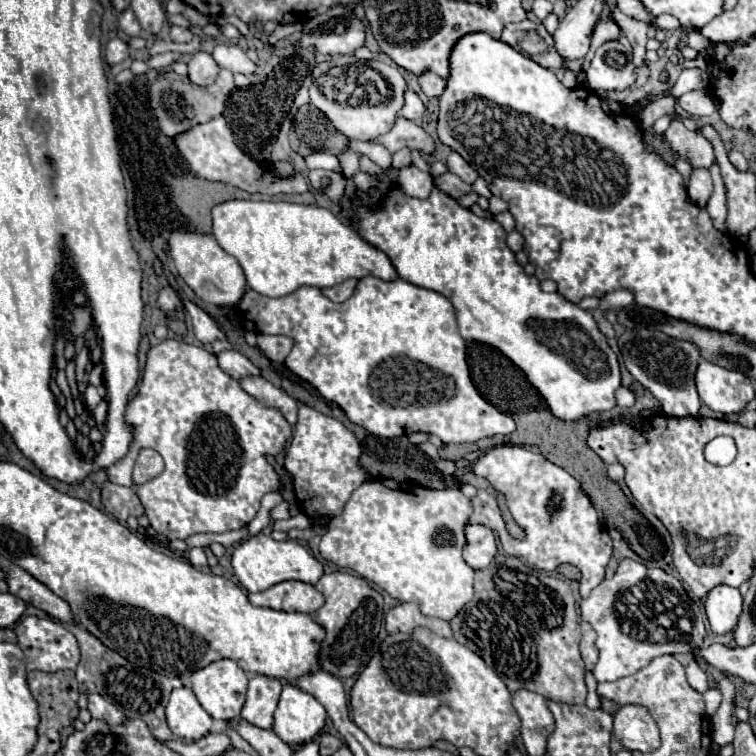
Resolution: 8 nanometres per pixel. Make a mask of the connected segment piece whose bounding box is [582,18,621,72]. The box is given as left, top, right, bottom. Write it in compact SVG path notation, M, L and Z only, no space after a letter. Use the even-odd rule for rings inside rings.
M601 18L601 20L597 22L597 26L595 26L595 32L593 32L593 42L591 42L590 46L591 49L584 58L582 71L585 72L590 66L590 62L594 57L595 50L597 50L601 44L611 42L611 40L619 40L619 36L621 36L619 26L617 26L617 24L615 24L611 18Z

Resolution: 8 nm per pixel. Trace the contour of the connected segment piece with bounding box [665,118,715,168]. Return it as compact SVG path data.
M677 118L671 120L671 126L665 132L665 142L677 158L687 160L693 168L711 168L715 164L711 142L699 132L687 130Z

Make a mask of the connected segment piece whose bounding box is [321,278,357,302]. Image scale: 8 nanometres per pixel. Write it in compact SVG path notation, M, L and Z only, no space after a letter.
M349 278L349 280L345 280L345 282L337 284L337 286L323 288L321 292L323 292L323 294L329 298L329 300L333 300L333 302L345 302L345 300L347 300L347 298L353 294L355 284L357 284L357 280L355 280L355 278Z

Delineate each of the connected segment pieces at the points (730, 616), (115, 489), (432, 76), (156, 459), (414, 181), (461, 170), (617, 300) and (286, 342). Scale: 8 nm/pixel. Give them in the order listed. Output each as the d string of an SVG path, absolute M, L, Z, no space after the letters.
M715 586L711 594L707 594L705 610L713 634L729 634L737 628L741 616L741 604L743 598L739 590L731 586Z
M105 482L101 488L101 500L103 506L111 516L115 516L119 522L125 522L129 516L143 516L143 504L135 492L135 488L117 486L113 482Z
M425 70L423 74L419 74L419 84L421 84L421 90L423 90L427 96L439 96L439 94L443 92L445 80L443 80L441 76L437 76L435 72Z
M141 450L135 464L135 484L147 482L149 474L159 474L163 470L163 458L155 450Z
M405 166L399 170L399 178L397 184L415 198L427 198L433 186L433 178L429 172L421 172L415 166Z
M451 152L449 154L449 158L447 158L447 168L449 168L449 172L453 172L453 174L457 174L463 182L467 182L467 184L473 184L477 178L479 178L479 174L457 154L457 152Z
M619 288L615 292L609 292L601 298L601 306L603 310L619 310L619 308L625 308L625 306L631 306L635 300L633 292L627 290L627 288Z
M259 334L257 336L257 346L271 362L281 364L281 362L285 362L287 354L291 352L293 340L287 338L287 336L265 336L265 334Z

